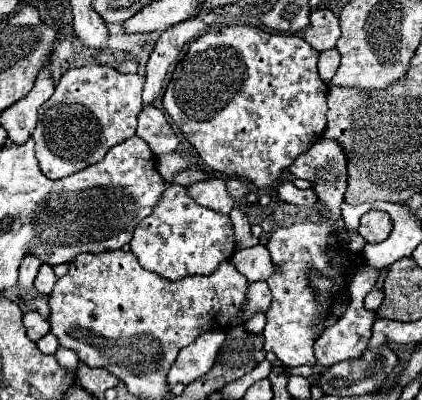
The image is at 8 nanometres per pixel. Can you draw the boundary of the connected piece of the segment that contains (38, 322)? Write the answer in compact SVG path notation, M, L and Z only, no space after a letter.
M36 311L24 313L22 321L24 321L24 327L26 327L28 339L32 339L32 341L38 341L46 333L50 333L50 323L40 313L36 313Z

